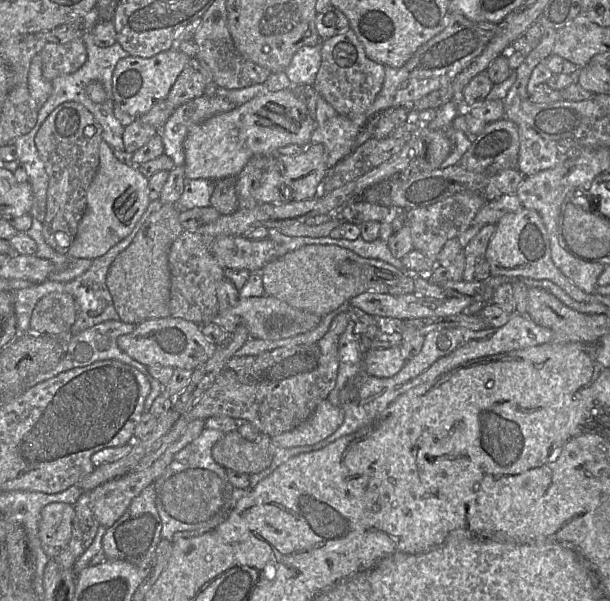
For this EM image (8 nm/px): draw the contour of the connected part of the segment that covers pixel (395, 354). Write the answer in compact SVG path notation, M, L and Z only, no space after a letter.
M400 346L370 349L364 355L363 370L370 376L387 378L398 373L405 362Z

